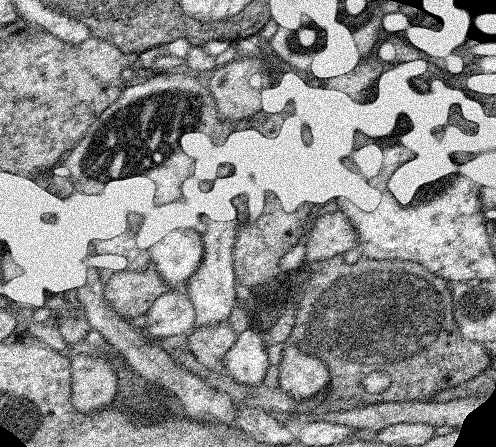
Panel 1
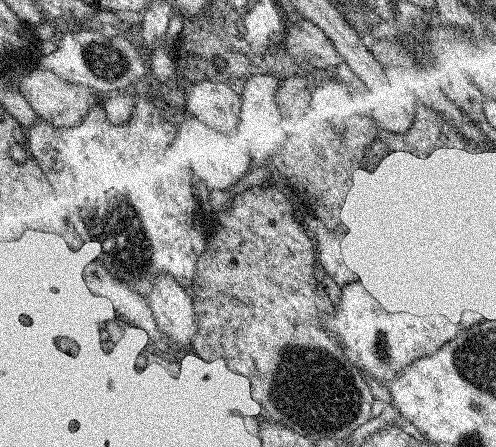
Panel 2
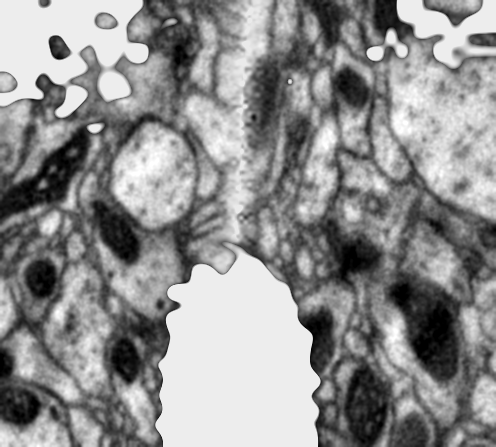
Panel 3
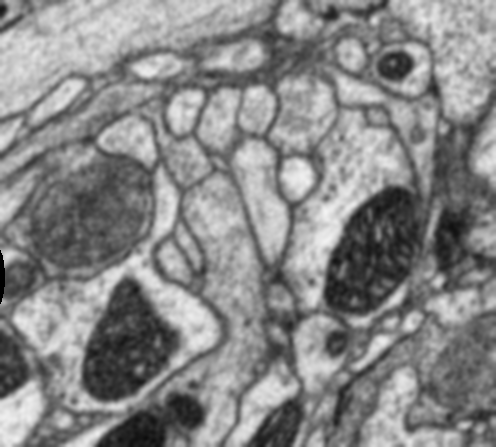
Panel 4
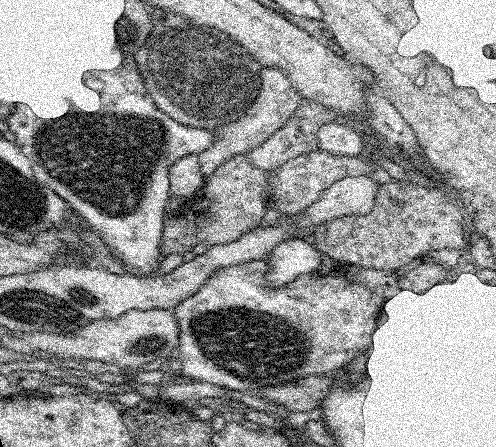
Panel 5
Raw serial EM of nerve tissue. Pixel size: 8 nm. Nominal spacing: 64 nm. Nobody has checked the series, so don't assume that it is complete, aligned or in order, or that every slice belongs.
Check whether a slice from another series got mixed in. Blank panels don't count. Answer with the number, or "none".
3

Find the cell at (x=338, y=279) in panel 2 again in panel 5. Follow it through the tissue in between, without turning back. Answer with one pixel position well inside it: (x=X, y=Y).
(x=185, y=178)

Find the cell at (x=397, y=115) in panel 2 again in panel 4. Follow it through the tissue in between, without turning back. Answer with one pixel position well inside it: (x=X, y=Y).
(x=130, y=136)

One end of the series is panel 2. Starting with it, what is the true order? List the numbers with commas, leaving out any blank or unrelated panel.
2, 1, 4, 5

